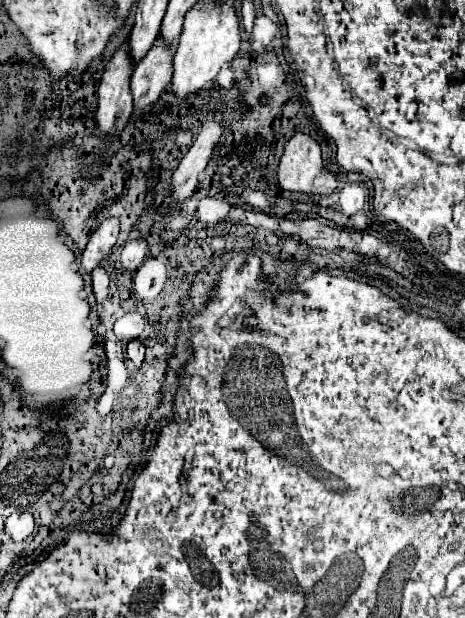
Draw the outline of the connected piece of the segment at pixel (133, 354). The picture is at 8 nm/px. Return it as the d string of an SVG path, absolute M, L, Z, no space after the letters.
M130 341L126 351L128 351L128 359L134 363L134 367L142 367L142 363L144 363L144 345L140 341Z

